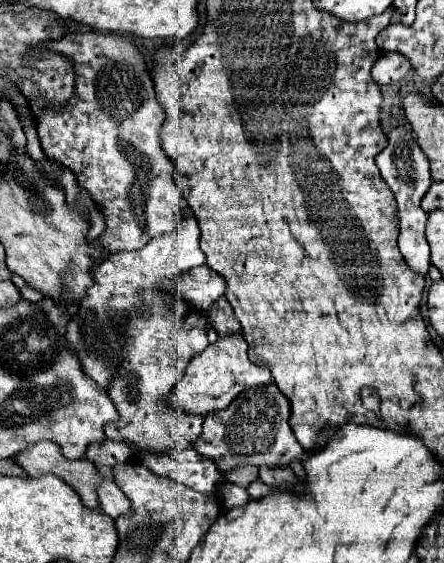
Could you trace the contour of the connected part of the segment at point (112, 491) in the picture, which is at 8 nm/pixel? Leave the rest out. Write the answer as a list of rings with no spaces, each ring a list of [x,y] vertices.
[[[107,479],[99,485],[99,503],[101,509],[113,519],[117,519],[119,515],[127,515],[131,511],[131,501],[125,495],[121,495],[121,489],[113,481]]]

